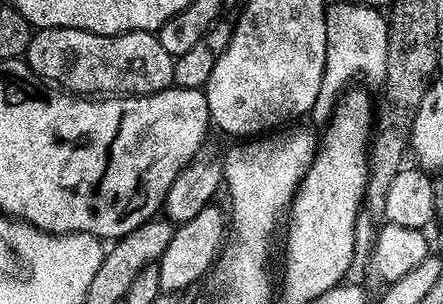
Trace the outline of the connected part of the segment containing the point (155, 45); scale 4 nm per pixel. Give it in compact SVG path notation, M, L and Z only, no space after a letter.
M50 27L41 30L28 49L27 62L46 79L88 97L147 97L169 90L176 82L176 59L164 48L159 34L128 31L124 35L96 35L77 27Z

